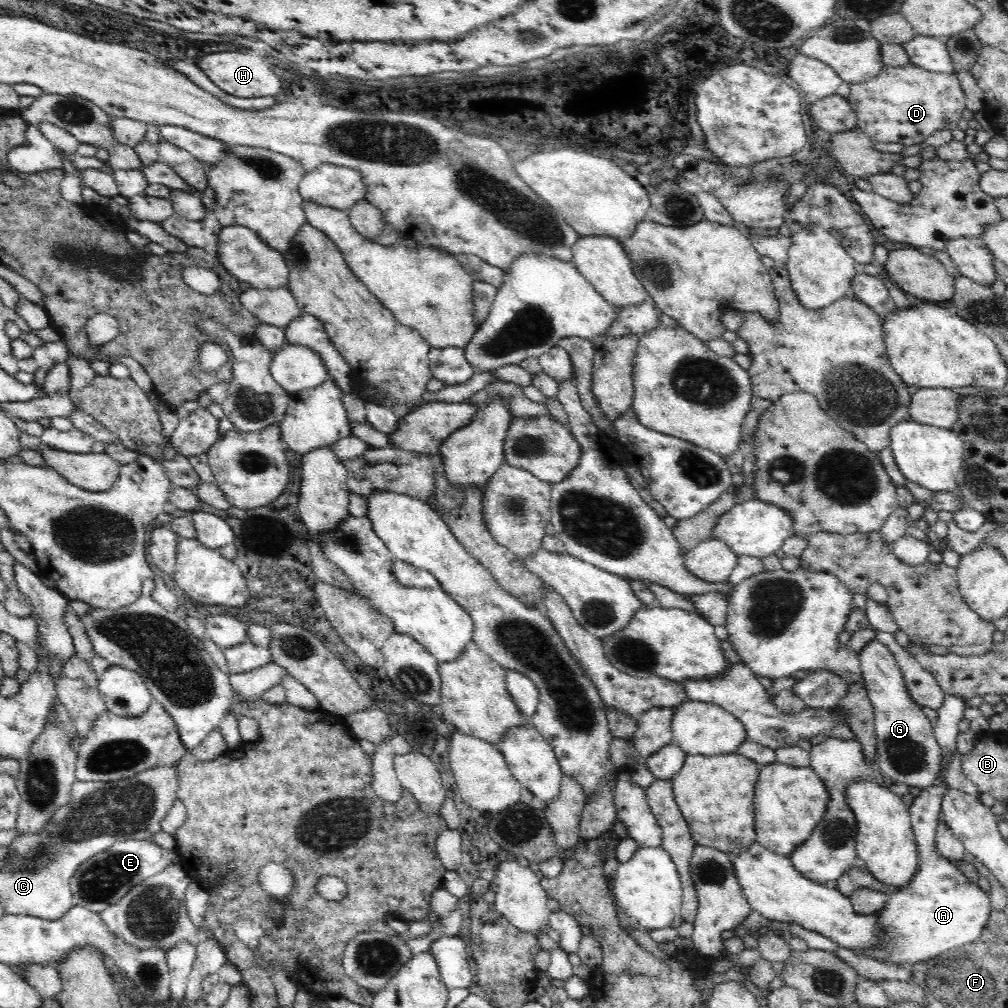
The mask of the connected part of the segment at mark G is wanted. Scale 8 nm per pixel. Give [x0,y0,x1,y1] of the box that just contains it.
[859,638,942,789]

